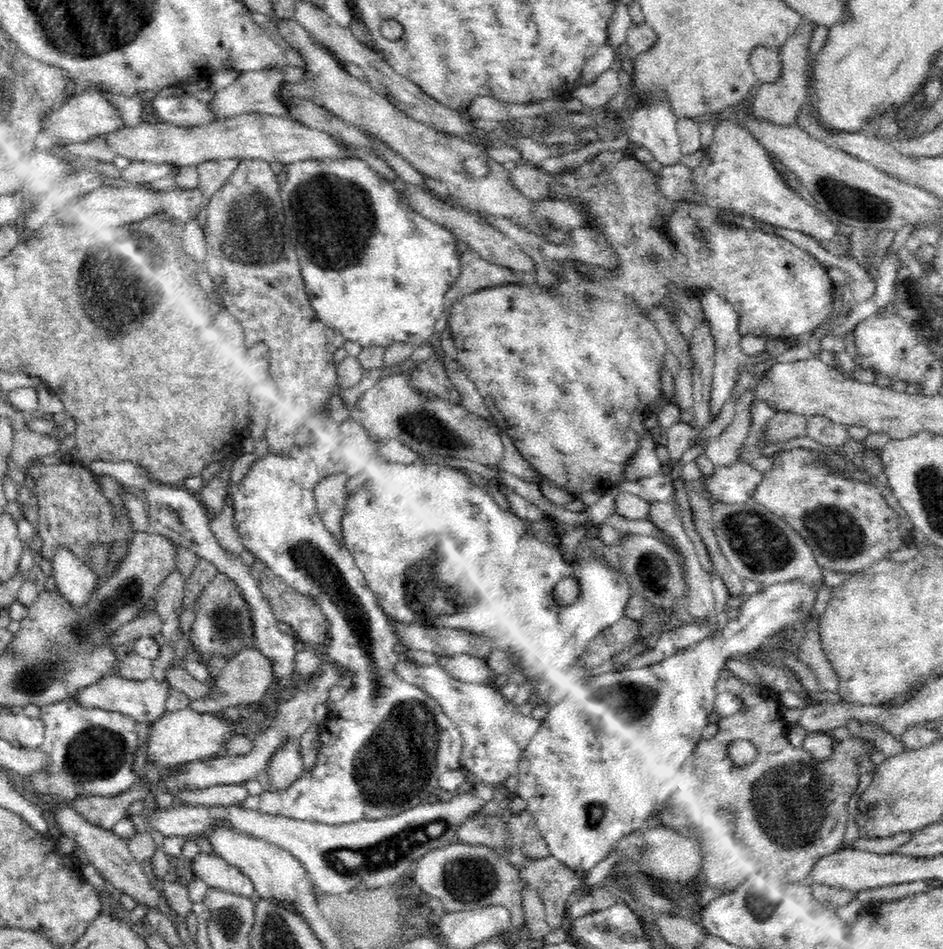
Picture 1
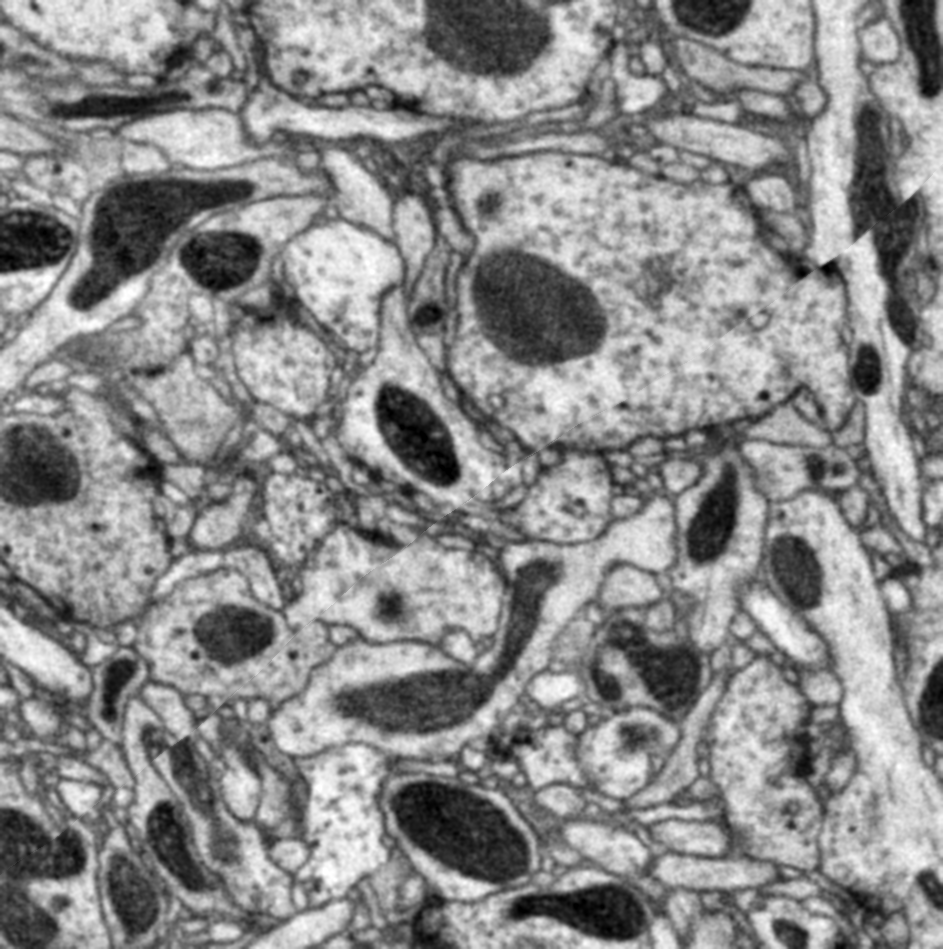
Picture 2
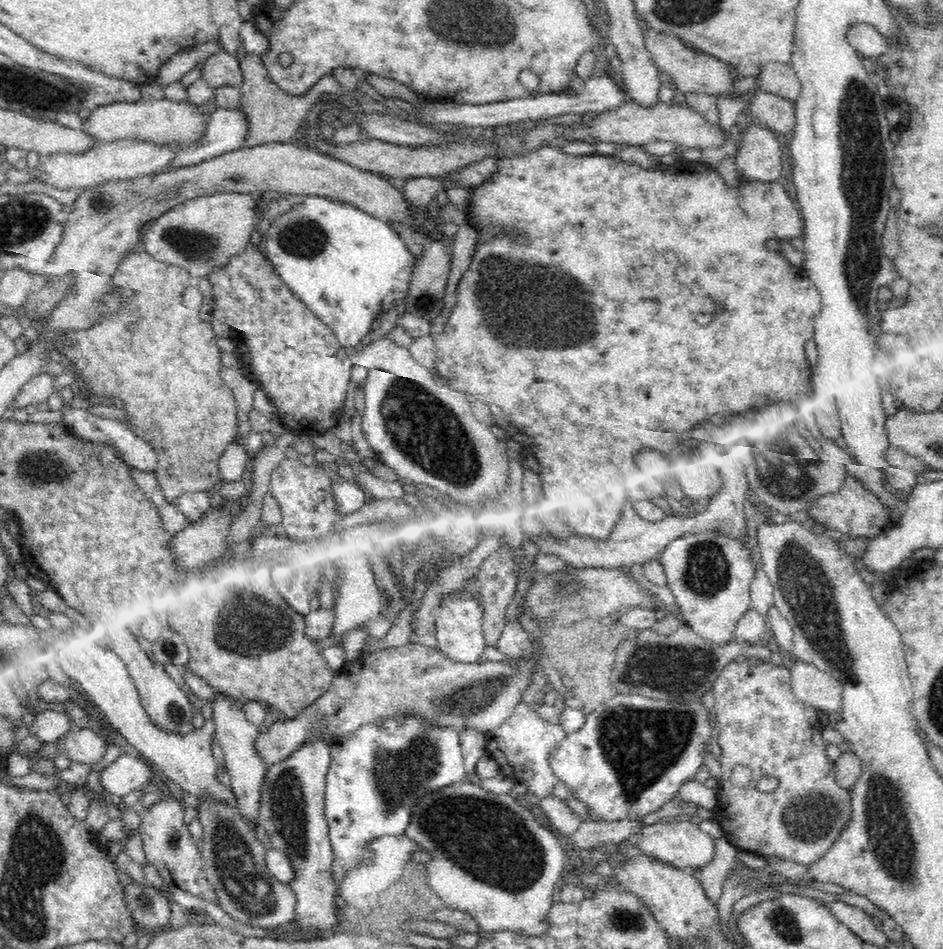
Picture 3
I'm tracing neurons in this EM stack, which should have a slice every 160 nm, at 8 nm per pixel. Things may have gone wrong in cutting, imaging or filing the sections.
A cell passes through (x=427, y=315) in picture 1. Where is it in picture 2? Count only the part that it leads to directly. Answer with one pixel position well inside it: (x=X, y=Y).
(x=339, y=272)

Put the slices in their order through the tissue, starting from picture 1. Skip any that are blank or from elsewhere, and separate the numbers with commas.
1, 3, 2

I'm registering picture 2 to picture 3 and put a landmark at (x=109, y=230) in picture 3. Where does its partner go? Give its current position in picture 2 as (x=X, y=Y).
(x=120, y=237)

